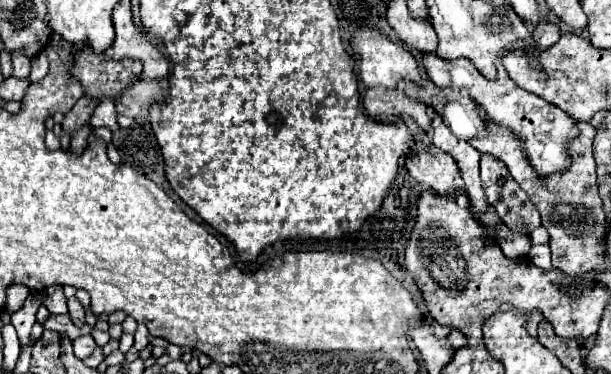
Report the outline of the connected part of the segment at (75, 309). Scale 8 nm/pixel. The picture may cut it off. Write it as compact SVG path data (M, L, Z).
M76 297L68 299L68 315L70 315L70 319L72 319L72 323L76 327L84 325L84 307L82 307L82 303Z

